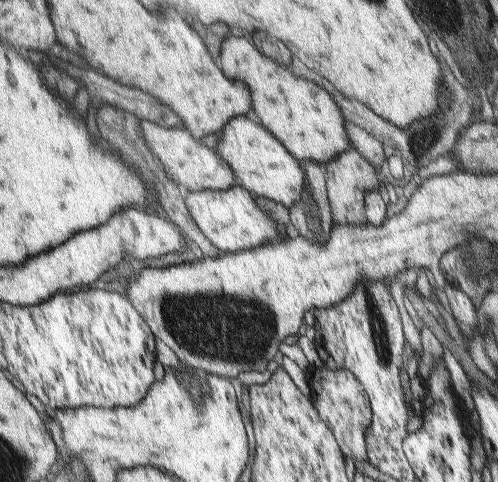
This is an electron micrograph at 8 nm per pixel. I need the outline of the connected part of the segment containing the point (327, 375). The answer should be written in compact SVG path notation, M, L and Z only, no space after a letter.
M311 368L306 372L312 394L314 408L318 410L324 424L330 428L340 450L346 458L354 462L368 462L366 452L365 430L372 424L372 408L370 398L362 383L348 370L328 370L324 368Z

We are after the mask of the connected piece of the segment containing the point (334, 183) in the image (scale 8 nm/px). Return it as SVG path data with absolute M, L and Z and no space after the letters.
M354 148L341 152L334 160L327 162L326 174L328 179L327 191L331 212L336 224L353 224L364 226L370 220L365 214L365 193L368 190L377 190L380 186L379 171Z

